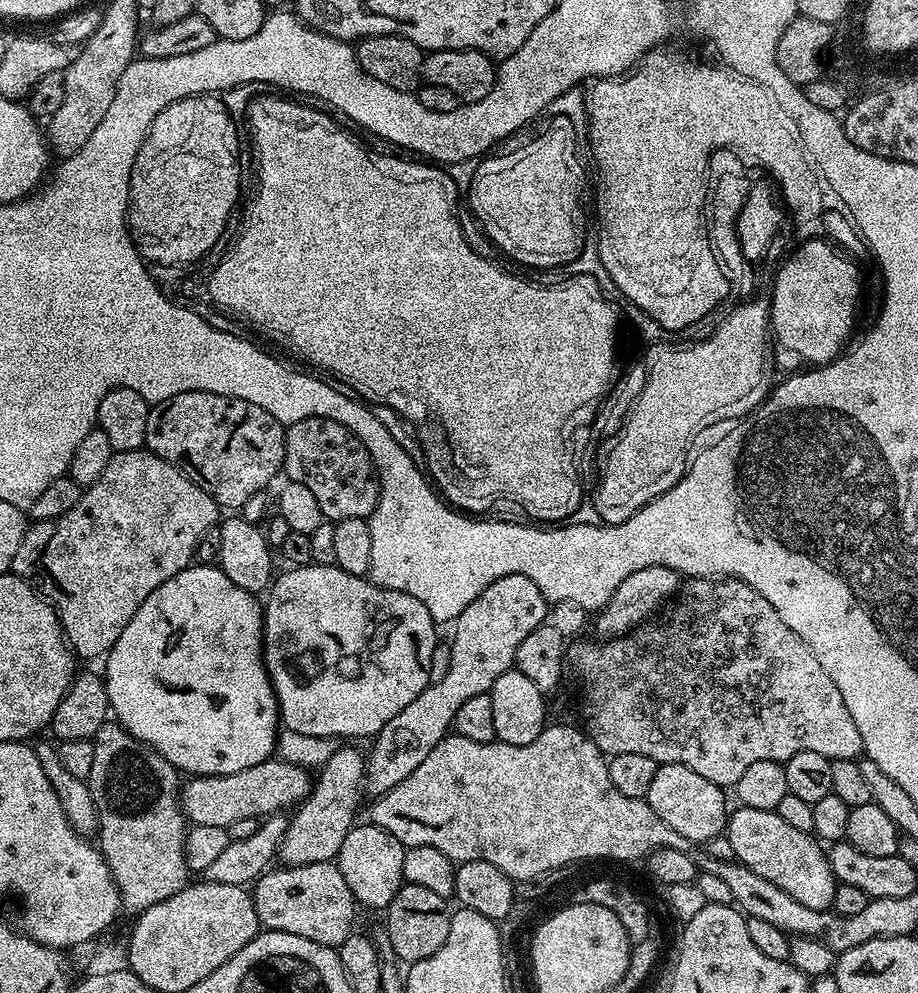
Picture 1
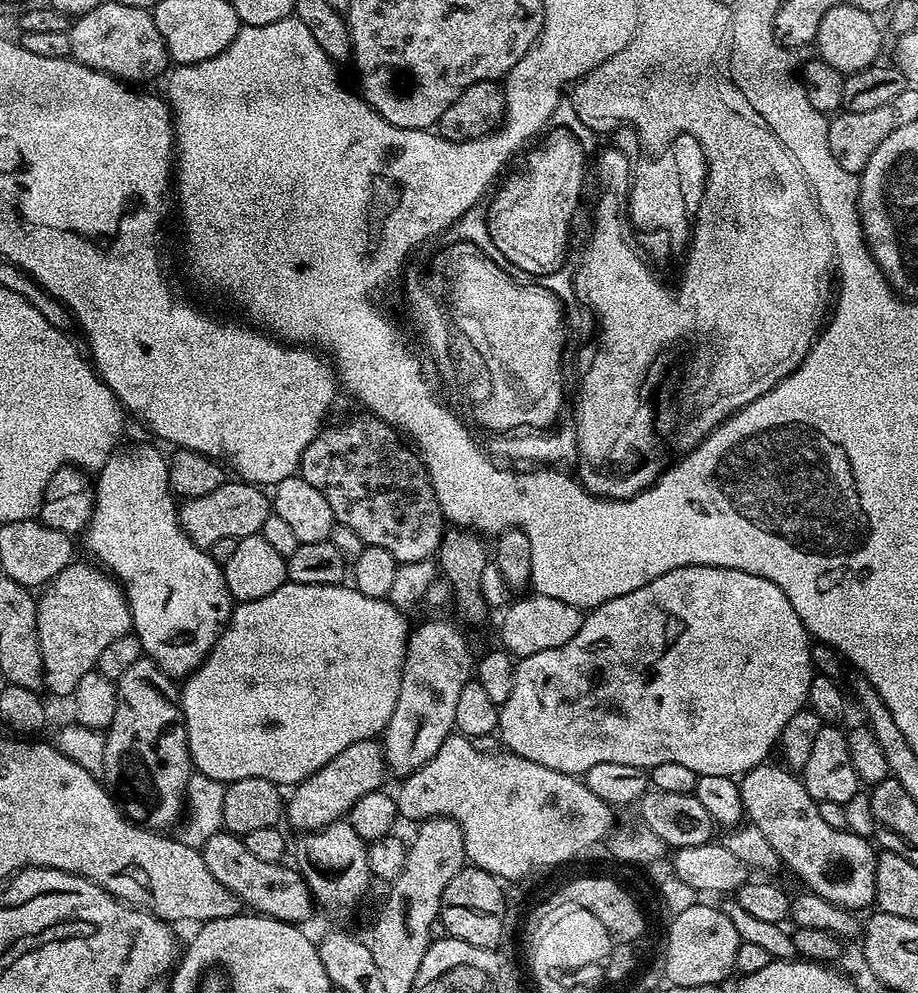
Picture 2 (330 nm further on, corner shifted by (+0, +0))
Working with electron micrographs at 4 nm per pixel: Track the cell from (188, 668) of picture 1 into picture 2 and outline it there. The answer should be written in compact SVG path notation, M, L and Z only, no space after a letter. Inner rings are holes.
M155 443L126 444L110 454L95 477L92 522L84 529L82 541L92 551L91 559L107 569L124 589L132 609L132 626L142 642L144 656L168 676L186 678L208 657L214 642L224 633L234 601L224 581L223 567L198 547L180 524L178 504L168 487L166 456L155 448Z

